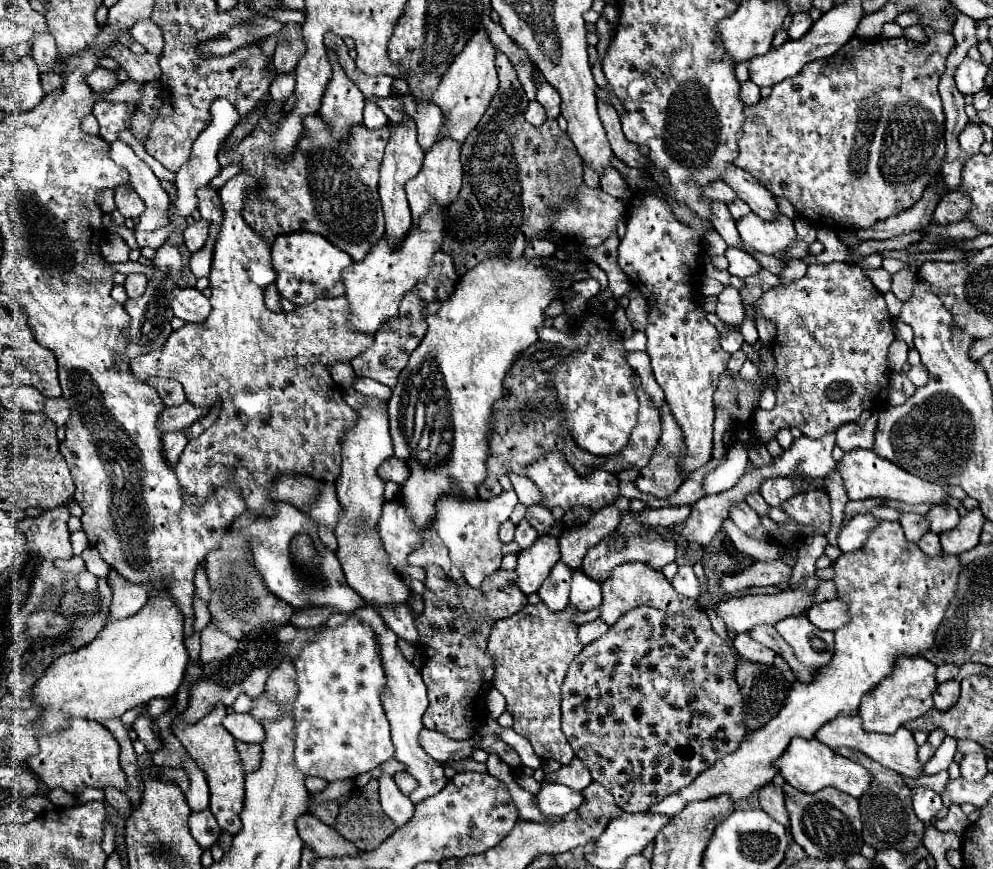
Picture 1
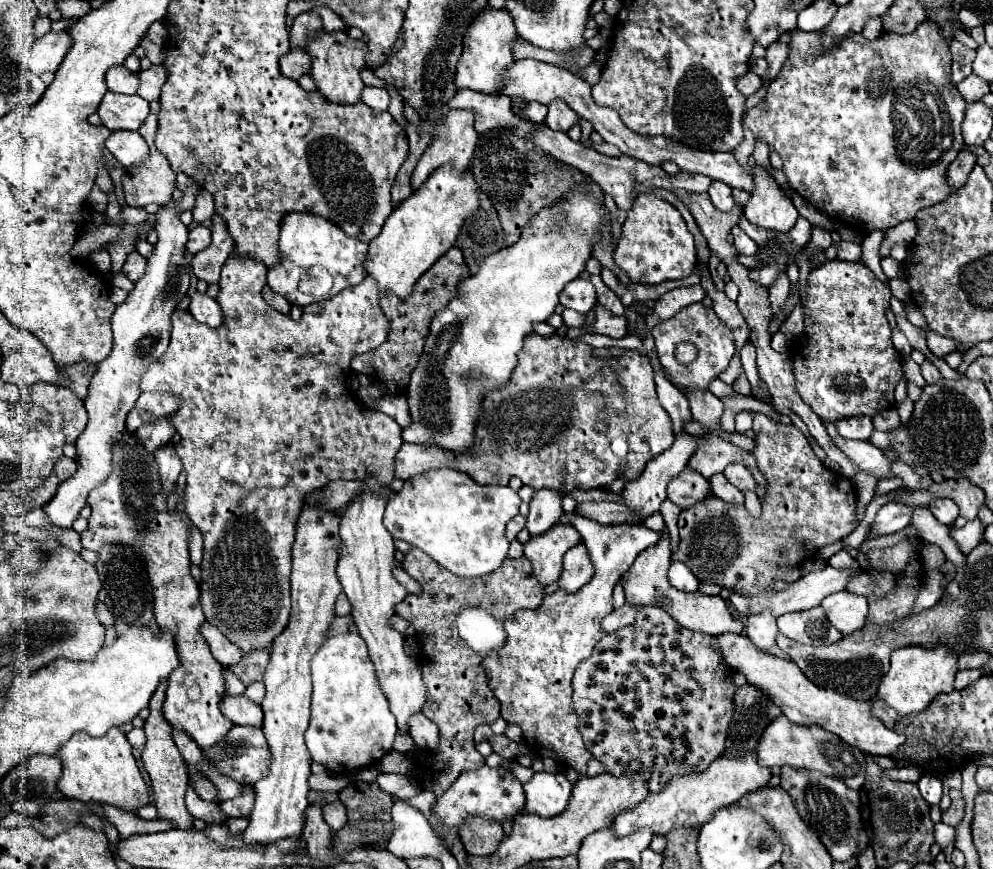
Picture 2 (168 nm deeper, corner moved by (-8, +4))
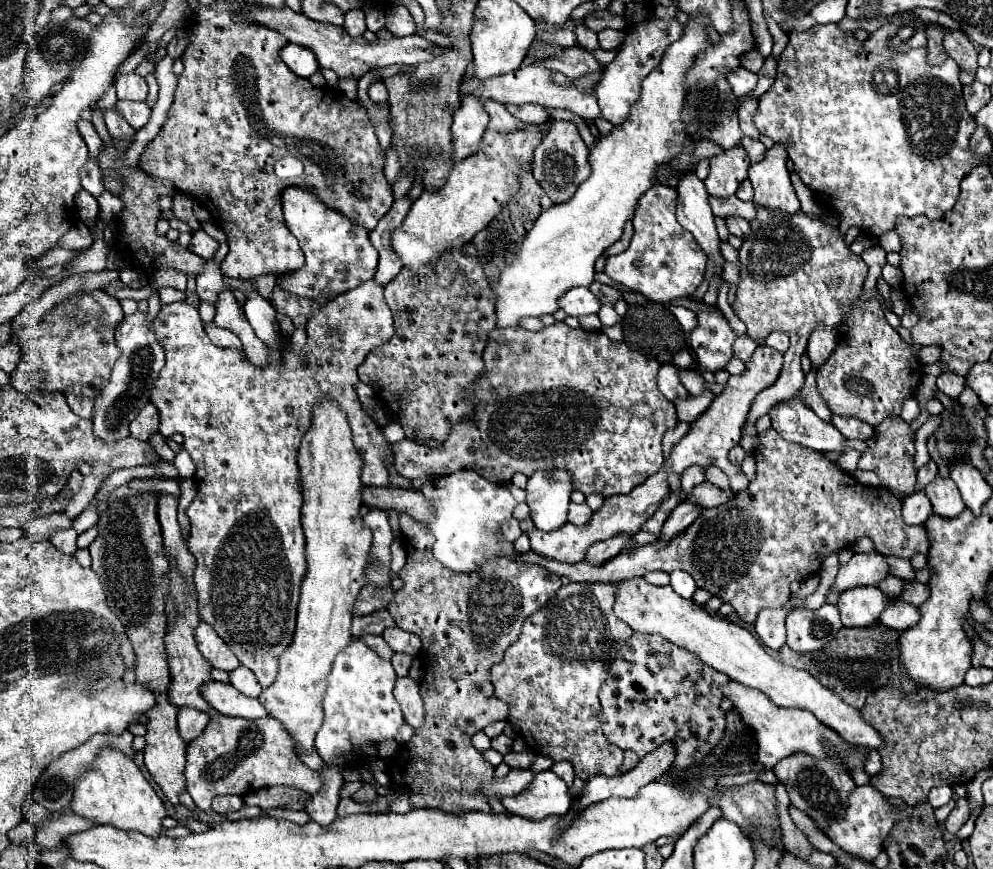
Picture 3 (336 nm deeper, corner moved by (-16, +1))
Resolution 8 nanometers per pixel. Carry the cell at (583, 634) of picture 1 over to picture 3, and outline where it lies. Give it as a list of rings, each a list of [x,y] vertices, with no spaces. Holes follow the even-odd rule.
[[[642,577],[620,581],[614,613],[634,631],[660,633],[666,641],[696,653],[706,665],[726,673],[732,681],[762,691],[778,707],[796,707],[814,713],[820,723],[840,733],[840,737],[852,745],[860,745],[866,749],[882,749],[886,745],[884,735],[880,735],[868,721],[864,721],[858,709],[844,703],[840,695],[826,689],[808,671],[784,665],[782,661],[774,659],[772,655],[766,653],[766,649],[756,641],[756,637],[750,631],[746,631],[736,623],[708,615],[706,611],[696,607],[694,601],[676,595],[670,585],[656,587],[646,583]]]

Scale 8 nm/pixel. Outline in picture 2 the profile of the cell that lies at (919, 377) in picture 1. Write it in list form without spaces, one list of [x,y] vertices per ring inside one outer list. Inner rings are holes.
[[[928,360],[922,364],[922,376],[924,376],[924,380],[928,384],[936,384],[942,378],[942,374],[938,372],[938,368],[932,362],[928,362]]]

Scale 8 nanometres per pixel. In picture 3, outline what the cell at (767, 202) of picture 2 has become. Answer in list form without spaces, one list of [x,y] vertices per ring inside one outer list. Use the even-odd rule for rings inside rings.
[[[774,145],[766,151],[766,157],[760,163],[752,163],[748,171],[748,179],[754,185],[754,203],[770,213],[792,215],[800,211],[800,201],[790,183],[786,159],[786,147]]]

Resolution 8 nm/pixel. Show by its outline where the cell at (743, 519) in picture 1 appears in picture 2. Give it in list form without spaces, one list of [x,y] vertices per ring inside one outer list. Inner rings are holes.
[[[718,472],[718,474],[712,474],[710,486],[712,486],[712,494],[718,496],[720,500],[730,502],[730,504],[744,504],[742,492],[740,492],[736,486],[732,486],[732,484],[724,478],[724,474],[720,474],[720,472]]]

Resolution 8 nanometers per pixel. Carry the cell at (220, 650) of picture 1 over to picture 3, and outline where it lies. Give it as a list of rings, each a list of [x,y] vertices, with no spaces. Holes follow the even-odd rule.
[[[200,623],[194,631],[196,643],[200,653],[206,657],[206,661],[210,661],[216,669],[222,671],[234,671],[236,667],[240,667],[238,657],[228,649],[228,645],[218,637],[218,633],[208,625],[208,623]]]

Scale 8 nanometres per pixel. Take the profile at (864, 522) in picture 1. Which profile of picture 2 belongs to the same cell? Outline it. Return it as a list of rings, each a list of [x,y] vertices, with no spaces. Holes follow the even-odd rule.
[[[888,502],[886,506],[882,506],[870,526],[868,536],[876,538],[876,536],[886,536],[886,534],[894,534],[902,528],[906,528],[912,520],[912,506],[902,504],[902,502]]]

